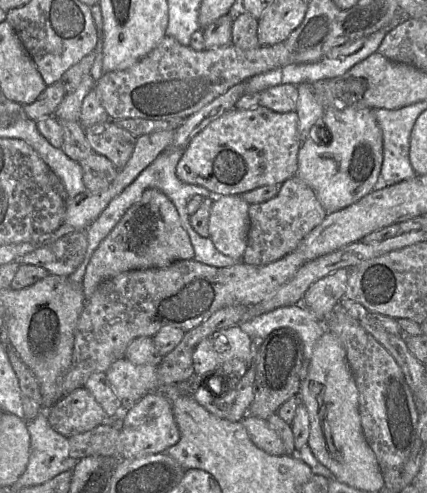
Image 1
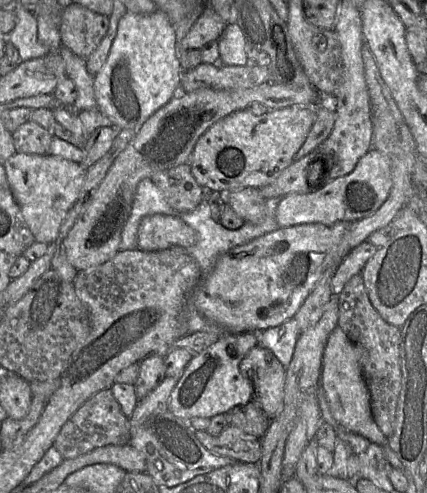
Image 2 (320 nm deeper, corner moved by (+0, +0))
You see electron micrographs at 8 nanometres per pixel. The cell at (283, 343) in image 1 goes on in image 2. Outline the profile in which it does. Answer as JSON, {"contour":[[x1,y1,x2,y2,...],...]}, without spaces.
{"contour":[[253,401,236,406,229,412,229,425,242,430,246,435,261,439,267,431,270,418]]}

